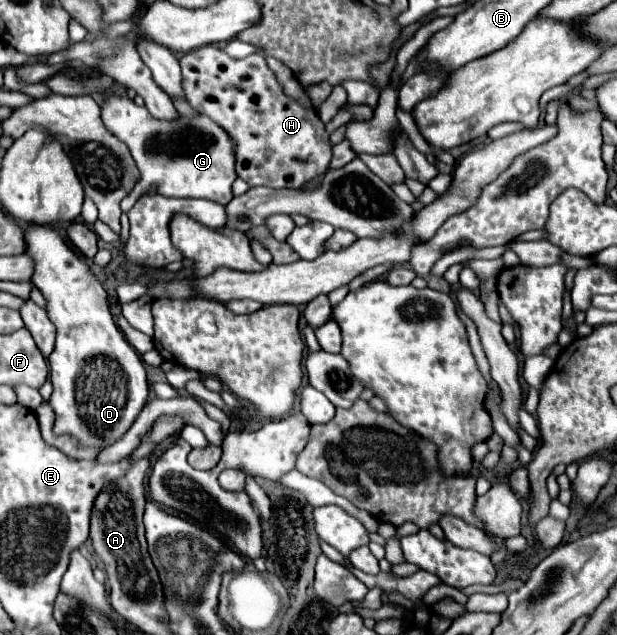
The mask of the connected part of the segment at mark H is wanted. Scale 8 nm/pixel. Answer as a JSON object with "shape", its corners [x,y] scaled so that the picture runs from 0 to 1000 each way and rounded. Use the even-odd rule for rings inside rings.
{"shape":[[[334,71],[301,83],[292,93],[292,106],[301,159],[324,181],[350,187],[350,194],[360,197],[363,206],[379,219],[382,276],[395,282],[405,294],[431,291],[444,298],[486,298],[506,282],[528,272],[538,250],[538,228],[525,203],[525,194],[519,191],[509,169],[493,169],[460,146],[460,137],[451,131],[444,112],[431,102],[431,93],[421,83],[402,87],[399,93],[376,93],[363,77],[350,71]]]}

